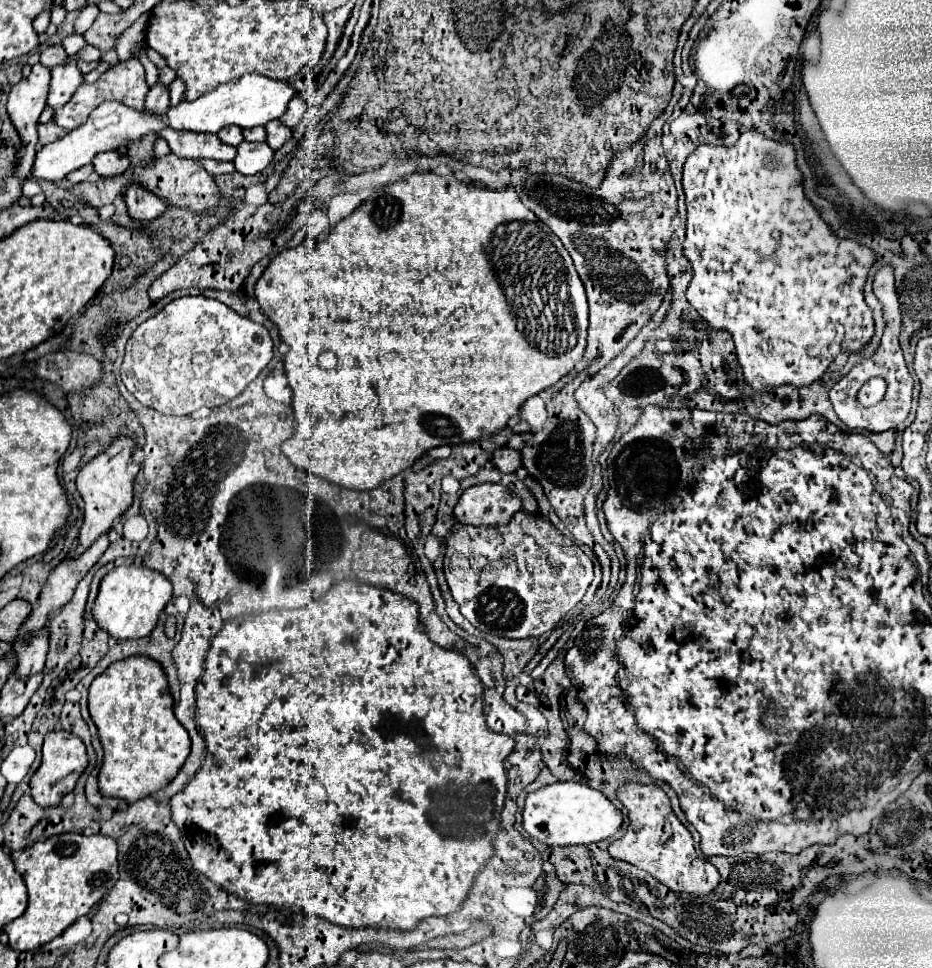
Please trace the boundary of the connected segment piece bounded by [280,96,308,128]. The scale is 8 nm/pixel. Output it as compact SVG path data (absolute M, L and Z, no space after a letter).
M294 96L294 98L290 100L288 110L284 112L284 116L280 116L280 122L282 122L282 124L286 124L288 128L296 128L296 126L298 126L298 122L302 120L302 116L304 116L306 108L308 108L308 104L306 104L300 96Z

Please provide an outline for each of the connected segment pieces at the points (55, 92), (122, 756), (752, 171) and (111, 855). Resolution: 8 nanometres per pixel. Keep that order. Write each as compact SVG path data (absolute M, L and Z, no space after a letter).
M68 58L68 62L64 66L58 66L58 68L52 70L52 80L50 80L50 86L48 86L46 104L52 110L62 108L72 98L72 94L76 92L76 88L80 84L82 84L82 74L76 68L74 60Z
M130 656L108 666L108 670L102 672L90 686L88 710L104 748L104 762L98 774L98 788L104 796L136 802L164 788L164 784L168 784L168 780L172 780L184 766L190 752L190 736L174 716L174 700L158 662L144 656Z
M744 132L740 140L734 146L708 146L702 144L692 152L684 164L684 194L686 194L686 208L688 208L688 222L686 222L686 240L684 240L684 256L692 262L694 276L692 282L686 290L686 298L692 304L692 308L710 324L712 330L716 332L730 332L734 346L736 346L736 356L738 362L744 370L744 380L748 386L762 394L762 392L772 392L772 388L780 388L784 384L802 388L810 386L812 382L820 380L828 366L834 362L834 358L840 352L860 352L866 348L874 336L874 320L872 320L872 310L864 302L864 284L868 278L870 268L876 262L876 254L858 244L856 240L846 240L838 238L836 232L824 222L820 216L820 210L806 198L804 186L802 186L802 172L796 166L796 152L790 142L776 142L772 138L766 138L756 132Z
M58 834L36 842L26 848L16 860L16 872L24 878L28 888L28 908L24 916L4 926L10 938L10 946L16 952L36 950L56 936L60 936L68 926L72 926L80 916L86 916L92 906L96 906L104 894L118 880L118 850L116 842L108 836L84 836L84 834Z

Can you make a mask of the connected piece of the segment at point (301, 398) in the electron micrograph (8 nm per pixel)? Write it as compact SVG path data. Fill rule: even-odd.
M412 174L408 180L382 188L376 198L364 202L358 210L338 222L324 242L314 244L312 248L310 242L304 242L292 250L280 252L256 282L256 300L262 312L278 326L284 344L288 344L284 368L294 394L292 408L298 428L296 434L282 444L282 452L294 466L346 490L372 490L380 482L412 468L412 464L432 448L478 440L478 430L494 436L508 426L510 418L520 414L520 408L528 398L568 376L586 352L586 292L570 254L558 236L520 202L512 188L504 192L482 186L472 188L456 180L454 174Z

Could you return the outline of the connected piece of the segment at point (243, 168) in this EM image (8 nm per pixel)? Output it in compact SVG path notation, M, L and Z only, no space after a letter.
M242 142L238 148L238 156L234 158L234 166L240 174L258 174L262 172L274 156L274 150L268 148L268 144L254 144L254 142Z

